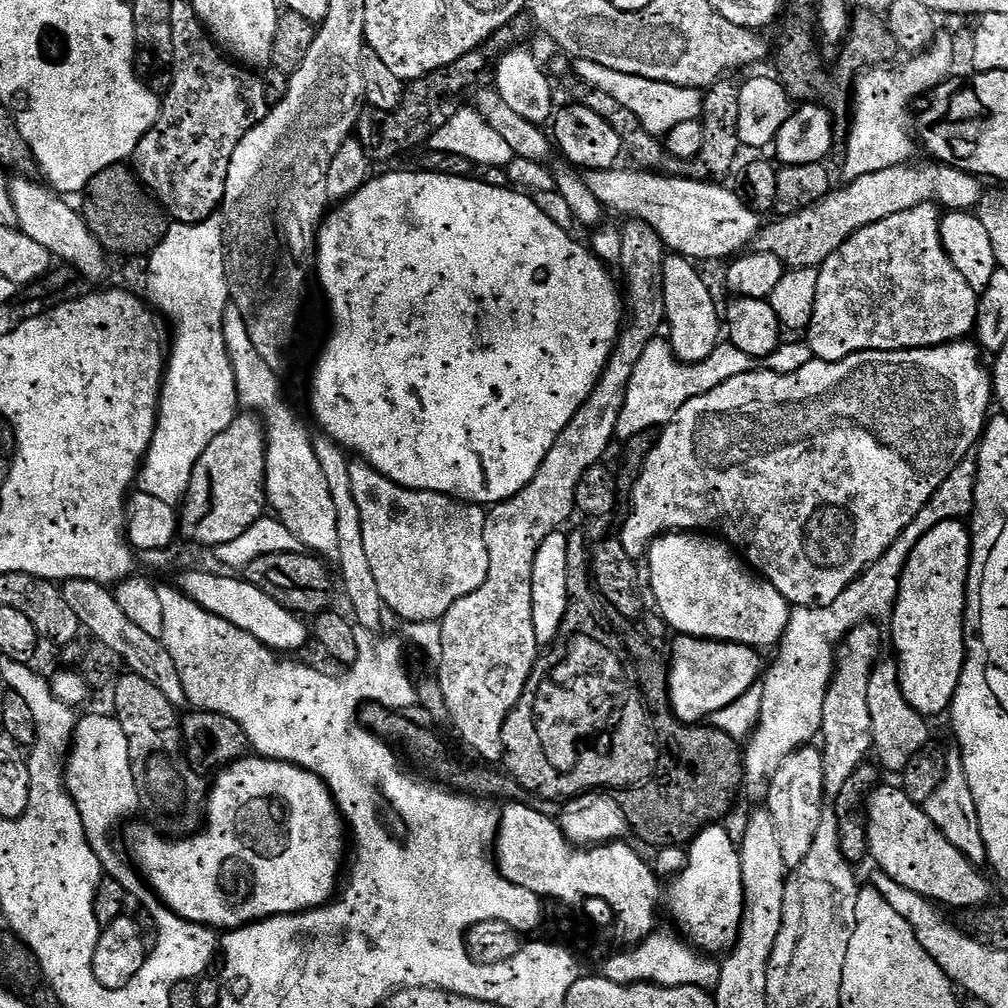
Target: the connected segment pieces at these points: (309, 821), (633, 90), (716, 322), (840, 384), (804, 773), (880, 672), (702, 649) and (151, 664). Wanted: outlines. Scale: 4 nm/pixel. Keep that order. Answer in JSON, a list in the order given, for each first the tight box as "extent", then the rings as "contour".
[{"extent":[126,754,346,930],"contour":[[[249,754],[243,760],[234,762],[228,768],[223,769],[210,784],[206,805],[206,823],[195,834],[172,839],[176,840],[167,840],[164,836],[156,836],[154,829],[147,828],[144,824],[136,824],[128,832],[128,846],[126,844],[126,848],[130,853],[130,860],[137,869],[142,870],[142,876],[148,888],[156,893],[161,903],[165,904],[171,912],[195,924],[205,924],[207,928],[213,930],[219,930],[219,928],[235,930],[244,928],[247,924],[254,924],[258,920],[268,920],[272,916],[292,916],[296,912],[323,908],[337,895],[338,885],[342,880],[340,867],[344,864],[346,825],[344,817],[340,814],[340,808],[336,805],[336,799],[332,796],[332,791],[313,772],[308,772],[305,768],[299,768],[296,764],[287,764],[281,760],[267,760],[259,754]]]},{"extent":[576,60,704,138],"contour":[[[576,60],[576,72],[585,85],[606,90],[606,94],[618,98],[622,106],[628,107],[640,120],[640,125],[657,138],[667,137],[678,122],[700,120],[704,114],[704,92],[699,88],[683,88],[666,82],[654,82],[650,78],[638,78],[630,74],[622,74],[618,70],[610,70],[606,66],[598,66],[598,62]]]},{"extent":[664,255,722,364],"contour":[[[667,255],[664,259],[664,310],[667,331],[672,331],[672,352],[684,364],[697,364],[722,343],[722,312],[716,309],[716,300],[699,272],[697,265],[686,256]]]},{"extent":[618,339,994,608],"contour":[[[967,339],[953,344],[940,344],[937,348],[911,348],[901,352],[856,352],[845,360],[826,362],[815,358],[790,374],[757,370],[738,374],[730,382],[722,382],[714,390],[698,398],[690,398],[682,410],[668,424],[663,425],[654,450],[646,458],[640,477],[630,489],[632,509],[624,520],[624,529],[618,532],[626,554],[640,558],[647,553],[657,536],[677,530],[695,530],[700,534],[715,534],[727,542],[763,579],[771,582],[788,599],[789,605],[802,608],[830,606],[834,598],[853,584],[869,566],[886,554],[888,547],[918,518],[918,512],[934,498],[938,486],[963,460],[973,455],[994,408],[994,376],[984,369],[980,361],[982,352]]]},{"extent":[766,746,825,869],"contour":[[[816,746],[799,748],[794,754],[790,754],[790,758],[786,758],[786,762],[782,762],[782,766],[778,766],[768,787],[766,801],[768,812],[776,823],[778,842],[782,842],[782,858],[788,869],[797,868],[806,854],[810,854],[825,804],[824,753]]]},{"extent":[868,663,929,773],"contour":[[[877,663],[870,674],[868,703],[870,705],[870,722],[872,723],[872,747],[875,759],[881,769],[903,773],[910,761],[919,756],[922,749],[929,747],[929,721],[910,702],[906,702],[906,694],[902,694],[900,670],[895,663]]]},{"extent":[668,635,762,724],"contour":[[[677,635],[675,639],[668,669],[668,699],[677,720],[686,724],[707,721],[707,716],[723,713],[736,700],[749,695],[755,684],[757,687],[762,676],[761,653],[757,649],[747,648],[745,644],[727,644],[724,640],[699,640],[697,636]]]},{"extent":[62,580,188,710],"contour":[[[65,580],[62,591],[70,610],[78,614],[81,629],[91,639],[106,642],[124,660],[124,667],[131,675],[146,678],[148,682],[158,686],[162,694],[175,706],[177,710],[188,704],[186,690],[182,690],[182,678],[178,674],[178,666],[174,666],[174,658],[170,658],[170,650],[163,639],[146,634],[146,630],[134,626],[122,606],[118,606],[115,591],[109,585],[99,584],[93,580]]]}]

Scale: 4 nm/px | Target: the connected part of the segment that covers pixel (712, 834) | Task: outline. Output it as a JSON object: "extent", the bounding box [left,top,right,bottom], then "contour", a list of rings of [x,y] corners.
{"extent":[671,823,744,953],"contour":[[[723,823],[703,828],[695,840],[687,845],[687,864],[684,871],[671,881],[672,916],[680,923],[679,931],[701,953],[727,953],[740,936],[740,922],[744,917],[744,887],[742,862],[737,841],[732,841]]]}

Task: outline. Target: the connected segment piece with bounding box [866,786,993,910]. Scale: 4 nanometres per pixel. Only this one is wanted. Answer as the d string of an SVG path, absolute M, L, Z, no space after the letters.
M877 787L869 795L866 809L870 856L873 861L876 859L875 867L894 878L898 886L906 886L906 890L914 890L914 894L922 894L922 898L945 909L979 910L985 907L993 899L993 881L988 881L980 873L983 871L972 864L970 858L958 850L958 846L946 842L946 834L930 822L923 807L913 802L904 793L903 787L884 787Z

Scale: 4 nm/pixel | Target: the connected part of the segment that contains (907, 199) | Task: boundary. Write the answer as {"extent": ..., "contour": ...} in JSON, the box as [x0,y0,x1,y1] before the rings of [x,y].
{"extent":[755,162,982,269],"contour":[[[931,162],[932,164],[916,163],[895,164],[886,170],[874,170],[874,174],[862,174],[849,179],[845,188],[837,187],[814,206],[810,206],[801,212],[795,212],[792,216],[780,216],[777,219],[777,224],[768,225],[767,223],[756,233],[755,251],[774,254],[789,269],[819,269],[820,265],[826,262],[826,258],[830,258],[830,254],[840,251],[841,246],[855,232],[871,224],[882,222],[894,214],[902,214],[914,206],[922,206],[933,202],[939,202],[948,210],[972,210],[979,205],[982,187],[980,188],[981,181],[977,177],[970,175],[969,172],[952,168],[948,164],[939,162]]]}

